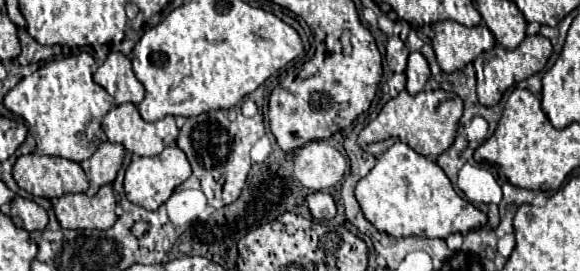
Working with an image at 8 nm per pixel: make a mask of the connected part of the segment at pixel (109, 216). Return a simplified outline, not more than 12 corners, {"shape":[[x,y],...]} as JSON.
{"shape":[[111,185],[93,197],[63,195],[53,209],[63,229],[111,229]]}

